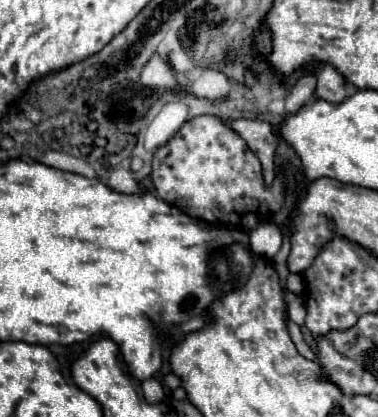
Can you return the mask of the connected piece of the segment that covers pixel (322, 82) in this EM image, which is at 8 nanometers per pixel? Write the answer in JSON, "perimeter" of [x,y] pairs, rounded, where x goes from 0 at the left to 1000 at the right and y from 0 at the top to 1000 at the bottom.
{"perimeter":[[[854,158],[839,173],[833,230],[876,249],[897,249],[913,240],[913,192],[881,158]]]}

